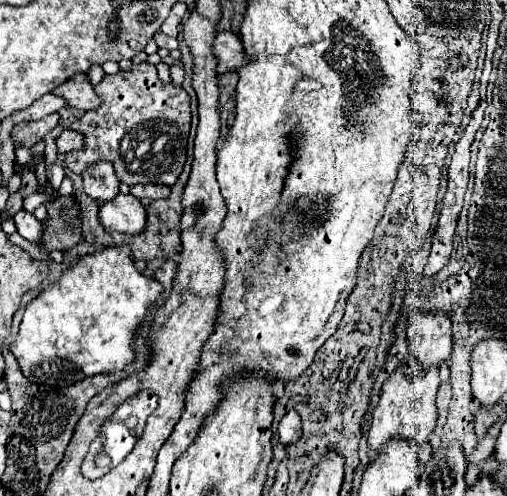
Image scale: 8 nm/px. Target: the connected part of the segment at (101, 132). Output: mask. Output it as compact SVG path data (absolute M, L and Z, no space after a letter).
M146 61L132 65L132 71L128 73L120 71L116 75L104 75L104 79L94 85L94 91L102 103L98 109L86 111L70 125L72 131L78 131L84 137L84 145L78 151L66 153L66 167L72 173L82 173L88 163L110 161L118 179L130 187L140 183L174 185L186 161L192 119L188 93L172 83L162 83L156 67Z

